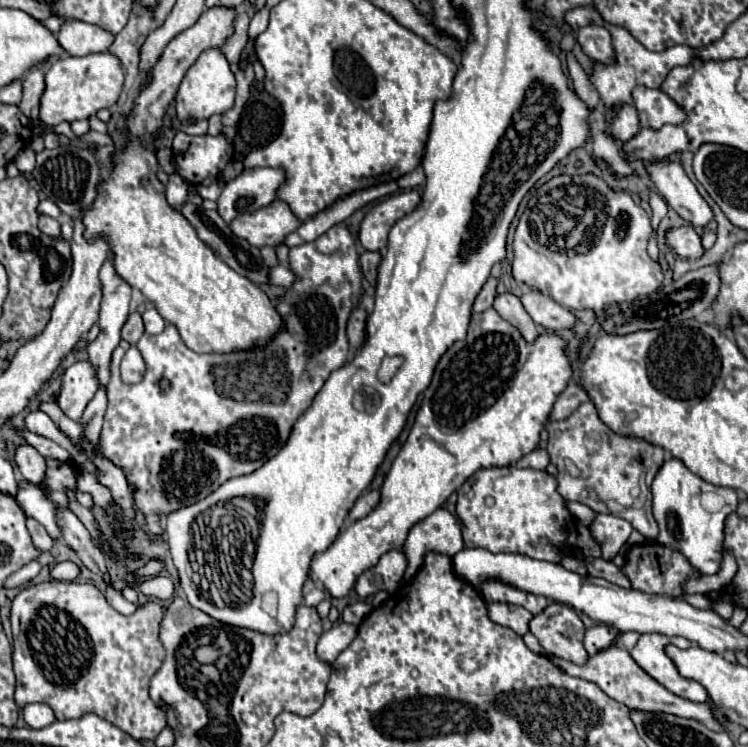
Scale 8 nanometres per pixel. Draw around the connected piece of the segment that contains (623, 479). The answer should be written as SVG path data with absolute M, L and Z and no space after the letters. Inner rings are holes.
M583 402L569 418L559 420L559 422L551 422L547 426L549 432L549 440L547 440L547 452L551 462L557 466L559 474L557 474L557 492L565 498L565 500L575 500L581 502L585 506L589 506L593 512L605 512L605 514L613 514L613 516L621 516L623 520L627 520L637 532L641 532L647 540L655 540L659 530L657 530L657 522L651 514L651 478L655 476L655 470L659 470L659 466L665 460L665 450L643 440L643 438L631 438L631 436L619 436L615 434L609 426L605 426L597 414L595 404ZM573 466L579 470L577 476L573 476Z

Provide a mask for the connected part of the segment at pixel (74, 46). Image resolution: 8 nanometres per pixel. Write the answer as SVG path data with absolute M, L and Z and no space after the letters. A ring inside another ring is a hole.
M69 20L61 26L59 44L71 54L71 56L87 56L93 52L107 52L113 34L101 26L87 24L81 20Z

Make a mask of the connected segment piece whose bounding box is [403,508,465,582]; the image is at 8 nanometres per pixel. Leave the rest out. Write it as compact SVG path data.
M437 508L431 516L417 522L403 544L403 554L407 558L407 568L403 580L411 580L423 564L427 552L439 552L453 556L457 550L463 550L461 526L457 518L445 508Z

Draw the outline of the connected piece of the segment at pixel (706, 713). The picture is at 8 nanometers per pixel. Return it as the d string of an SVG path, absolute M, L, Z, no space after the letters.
M609 646L607 650L599 650L597 654L593 654L589 658L587 664L583 666L575 666L571 662L565 662L561 658L553 658L553 662L565 670L567 674L571 676L577 676L577 678L583 678L583 680L589 680L589 682L595 682L599 684L599 688L611 696L613 700L617 702L623 702L627 708L631 710L643 710L643 712L665 712L665 714L675 714L675 716L681 716L681 718L693 718L693 720L699 720L703 722L705 726L709 726L711 730L723 730L723 726L713 718L713 712L711 712L711 706L707 704L697 704L697 702L691 702L691 700L685 700L685 698L679 698L675 694L671 694L667 688L663 688L659 682L655 682L645 670L641 670L637 666L637 662L629 656L629 652L625 648L619 648L619 646Z

